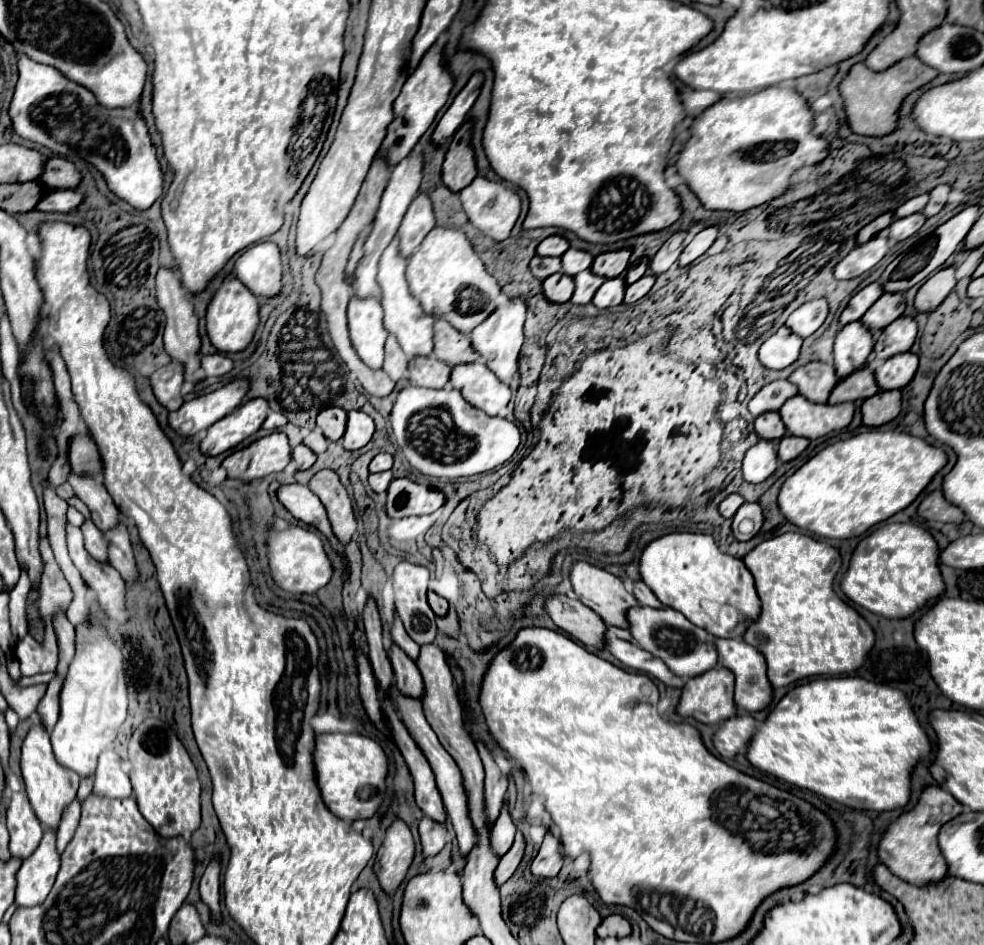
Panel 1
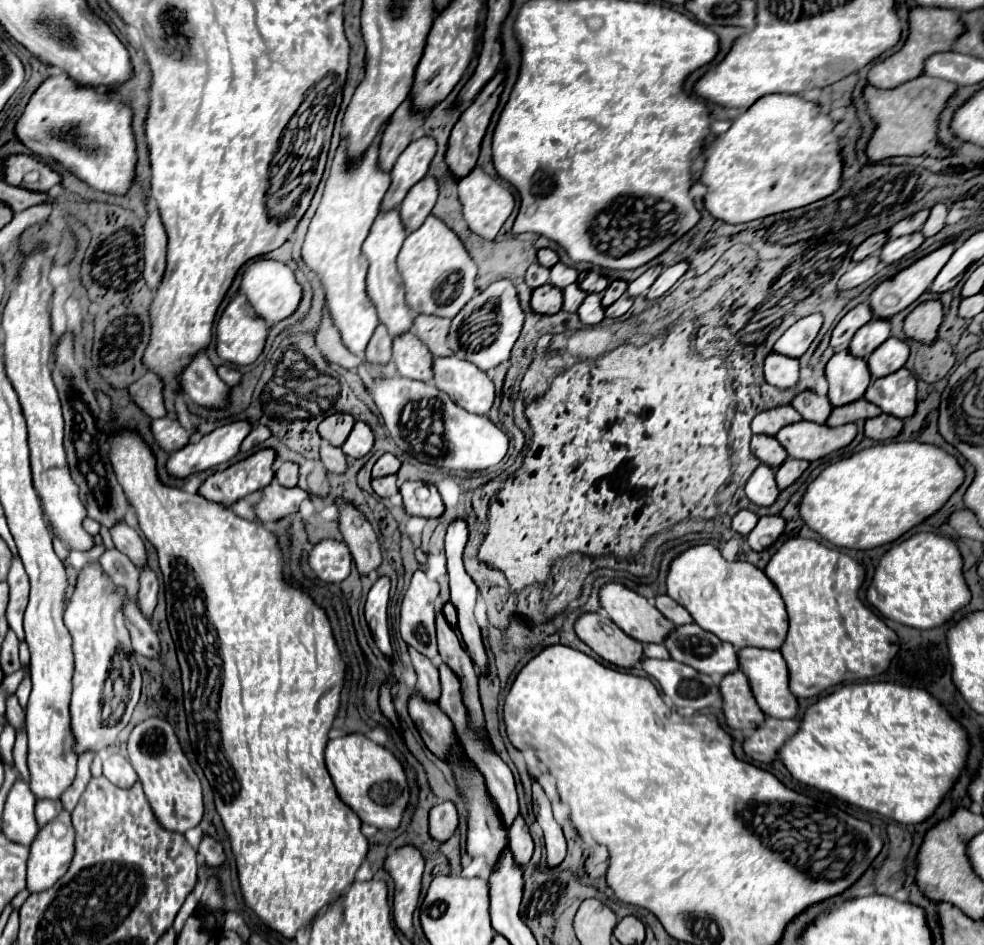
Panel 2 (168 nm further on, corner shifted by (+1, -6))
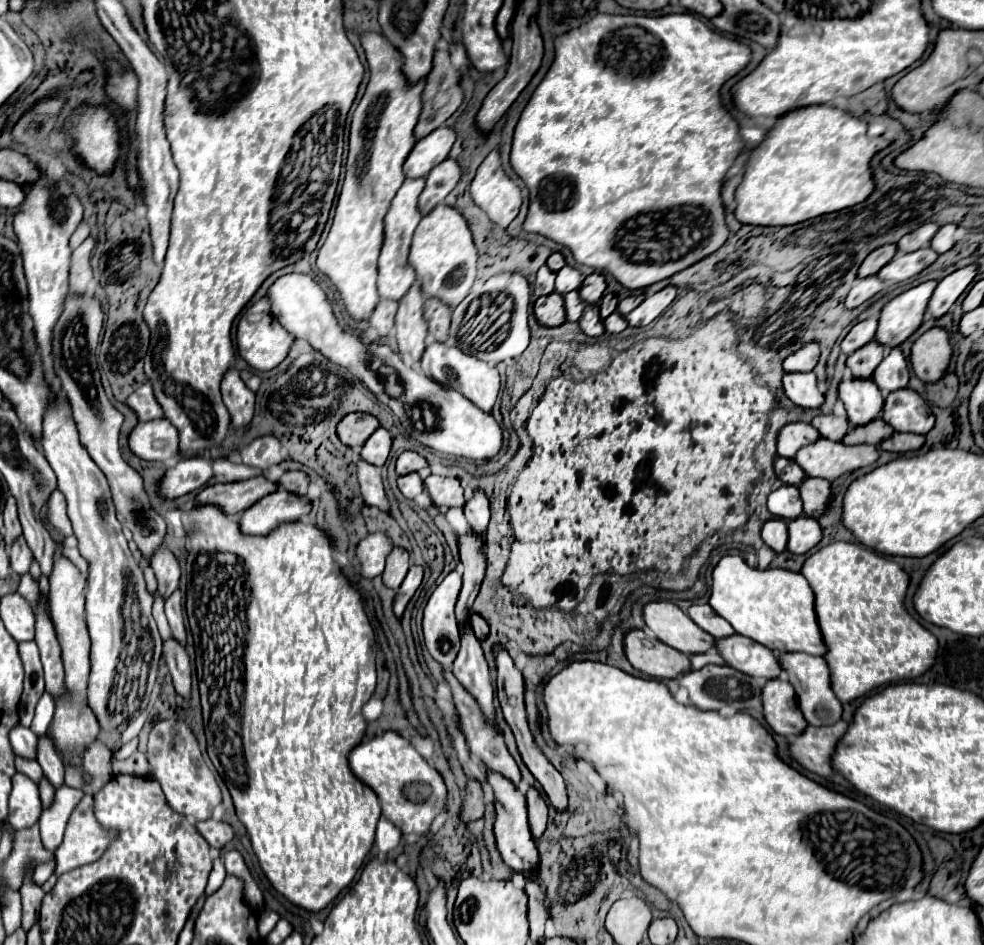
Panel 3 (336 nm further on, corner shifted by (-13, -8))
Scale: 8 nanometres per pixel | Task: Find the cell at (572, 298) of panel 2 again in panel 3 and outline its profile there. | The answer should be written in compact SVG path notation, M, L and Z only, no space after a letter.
M570 291L564 295L564 307L566 307L566 319L568 321L578 321L582 315L582 309L586 303L580 297L580 291Z

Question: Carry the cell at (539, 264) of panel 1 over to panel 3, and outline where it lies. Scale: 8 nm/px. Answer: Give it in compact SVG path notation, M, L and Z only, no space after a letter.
M542 265L536 273L536 281L534 281L534 295L540 297L540 295L548 295L554 291L554 279L556 279L556 273L550 271L546 265Z

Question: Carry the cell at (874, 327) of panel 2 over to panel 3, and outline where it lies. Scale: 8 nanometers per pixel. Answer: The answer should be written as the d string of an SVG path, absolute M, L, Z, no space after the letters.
M872 341L866 345L866 349L858 349L858 353L852 353L848 357L848 367L852 369L852 375L858 379L872 377L876 365L884 359L884 347L878 345L878 341Z

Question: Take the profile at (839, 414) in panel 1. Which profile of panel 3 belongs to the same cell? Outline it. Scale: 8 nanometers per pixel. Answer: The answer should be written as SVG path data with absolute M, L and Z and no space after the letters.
M820 437L814 445L806 445L798 451L796 463L806 475L832 481L846 471L872 465L876 459L878 449L874 445L844 445L842 441Z

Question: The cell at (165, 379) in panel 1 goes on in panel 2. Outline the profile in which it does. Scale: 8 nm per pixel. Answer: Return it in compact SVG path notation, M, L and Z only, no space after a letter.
M146 373L144 377L140 377L136 383L132 383L128 387L130 399L152 419L164 417L168 411L164 407L164 399L162 399L162 383L156 375Z

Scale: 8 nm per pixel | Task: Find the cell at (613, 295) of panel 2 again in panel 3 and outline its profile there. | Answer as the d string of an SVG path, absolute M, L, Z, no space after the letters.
M606 293L606 295L602 297L602 301L600 301L600 317L606 319L608 315L612 315L612 313L616 311L618 303L620 303L620 299L618 299L616 293Z

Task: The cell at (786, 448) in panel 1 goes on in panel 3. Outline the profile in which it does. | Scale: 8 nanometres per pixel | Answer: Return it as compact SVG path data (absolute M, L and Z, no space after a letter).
M804 477L802 485L798 485L800 497L804 501L804 513L818 517L828 507L830 497L830 481L822 477Z

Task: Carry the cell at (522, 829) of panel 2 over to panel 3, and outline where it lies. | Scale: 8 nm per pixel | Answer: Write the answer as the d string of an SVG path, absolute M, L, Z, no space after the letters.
M528 789L526 799L528 799L528 823L530 823L530 831L532 831L534 841L538 841L538 837L542 837L544 831L546 831L548 805L546 805L546 801L540 797L540 793L536 789Z

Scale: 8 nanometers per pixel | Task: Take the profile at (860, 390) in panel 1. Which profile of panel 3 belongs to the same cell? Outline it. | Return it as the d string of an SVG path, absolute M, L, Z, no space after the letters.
M876 417L874 421L870 421L870 425L852 427L842 441L846 445L858 445L858 443L876 445L876 443L884 441L886 437L890 437L892 433L894 433L894 429L890 429L890 425L886 425L886 421L882 417Z

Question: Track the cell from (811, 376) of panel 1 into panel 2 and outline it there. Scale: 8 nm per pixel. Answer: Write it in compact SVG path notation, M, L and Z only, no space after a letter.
M804 391L800 393L794 401L792 401L792 407L802 415L802 419L806 421L814 421L814 423L826 423L830 411L832 411L832 405L826 397L820 397L812 391Z

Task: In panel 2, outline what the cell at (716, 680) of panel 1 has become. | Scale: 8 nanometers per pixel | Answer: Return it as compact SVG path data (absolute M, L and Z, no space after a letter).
M734 671L726 675L720 683L720 691L724 697L724 713L726 723L732 729L742 729L744 733L752 733L758 725L766 721L766 715L758 707L754 693L748 685L748 679L742 671Z

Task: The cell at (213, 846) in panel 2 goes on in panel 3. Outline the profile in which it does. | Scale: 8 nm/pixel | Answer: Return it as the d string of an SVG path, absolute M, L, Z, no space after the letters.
M206 819L206 821L196 823L196 829L208 841L208 845L218 849L218 851L222 851L224 845L230 843L232 837L234 837L234 831L232 831L232 827L228 823L214 821L214 819Z

